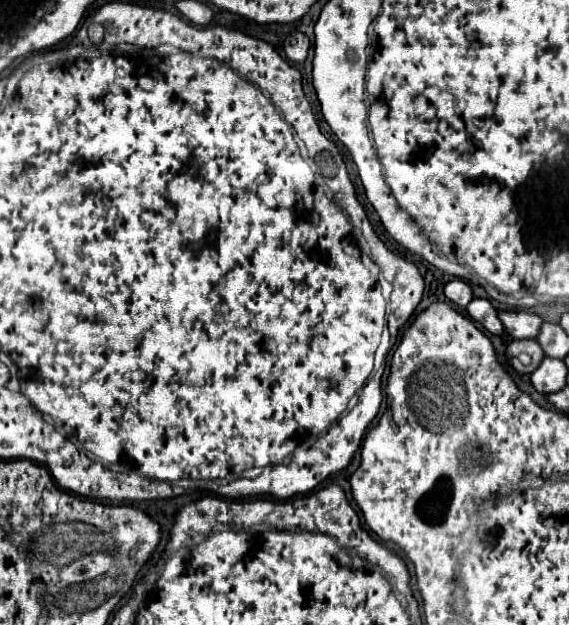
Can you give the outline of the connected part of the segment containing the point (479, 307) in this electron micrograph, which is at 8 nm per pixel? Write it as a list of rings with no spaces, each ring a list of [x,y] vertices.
[[[473,299],[469,305],[467,305],[467,313],[475,319],[475,321],[479,321],[489,333],[493,333],[493,335],[503,335],[503,323],[499,321],[499,317],[497,317],[497,311],[495,311],[495,307],[491,305],[491,301],[489,299]]]

